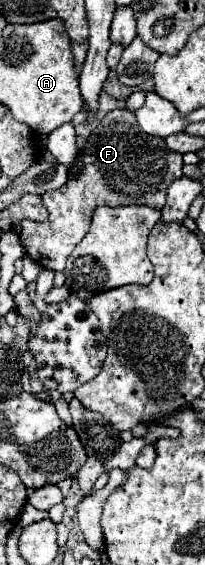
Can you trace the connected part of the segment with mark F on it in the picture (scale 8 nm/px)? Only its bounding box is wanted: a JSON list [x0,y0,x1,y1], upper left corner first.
[19,109,183,271]

